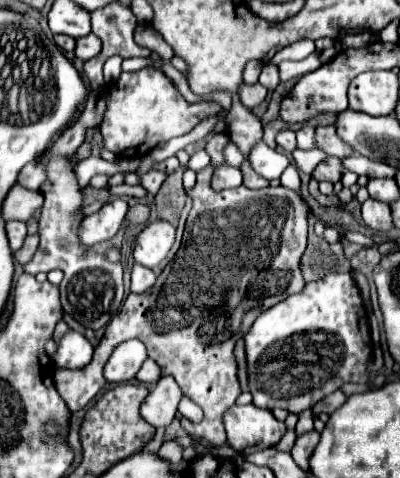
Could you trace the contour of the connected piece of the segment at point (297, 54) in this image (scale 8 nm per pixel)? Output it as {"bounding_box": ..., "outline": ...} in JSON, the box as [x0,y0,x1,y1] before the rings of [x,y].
{"bounding_box":[269,40,315,66],"outline":[[[299,40],[299,42],[295,42],[295,44],[291,44],[291,46],[279,50],[279,52],[269,60],[269,64],[279,66],[279,64],[285,62],[285,60],[303,60],[303,58],[307,58],[307,56],[309,56],[311,52],[315,52],[315,50],[315,44],[313,44],[311,40]]]}

